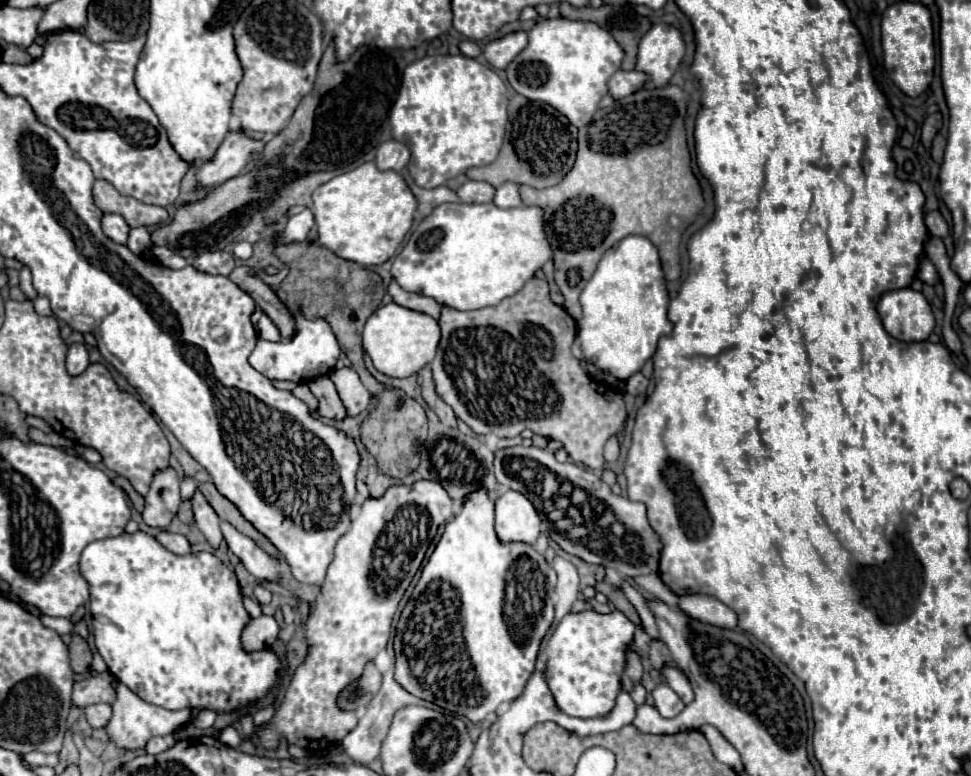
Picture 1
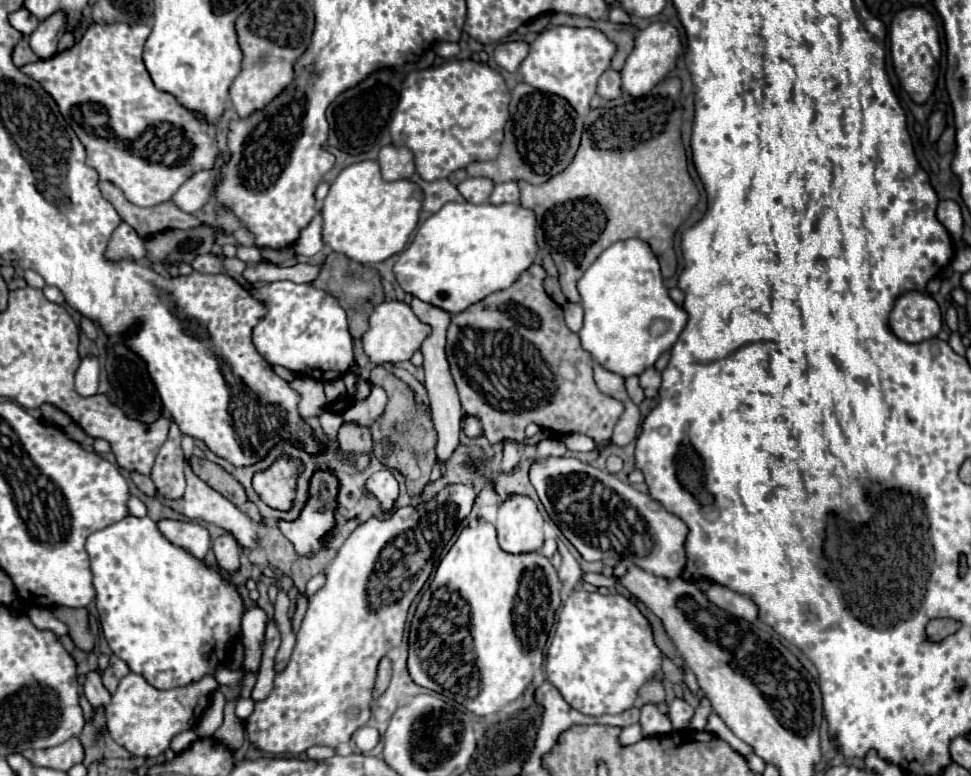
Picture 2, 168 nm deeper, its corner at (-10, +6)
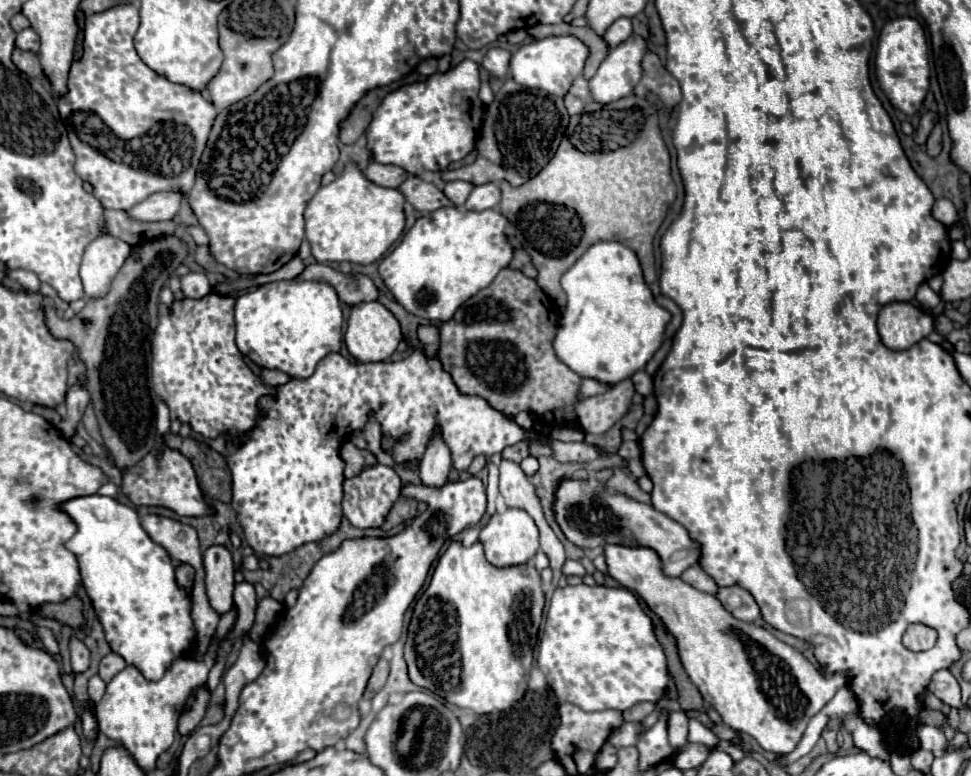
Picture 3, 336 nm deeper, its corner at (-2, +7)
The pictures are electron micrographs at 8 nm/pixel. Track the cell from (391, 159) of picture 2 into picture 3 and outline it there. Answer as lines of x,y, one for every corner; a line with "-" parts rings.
370,158
368,168
364,170
364,174
366,174
366,178
372,180
374,184
386,186
386,188
398,188
398,186
408,178
408,174
406,174
402,168
390,166
390,164
388,164
388,166
386,166
386,164
378,164
378,162
372,160
372,158

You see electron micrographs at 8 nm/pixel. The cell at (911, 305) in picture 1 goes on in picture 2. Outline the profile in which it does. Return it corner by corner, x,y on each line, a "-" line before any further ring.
910,291
898,297
890,313
892,333
906,343
922,343
932,339
942,329
942,313
938,303
918,291

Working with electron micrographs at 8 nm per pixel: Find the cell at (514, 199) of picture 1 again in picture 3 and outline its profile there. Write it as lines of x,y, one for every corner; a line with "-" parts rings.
482,184
472,190
472,194
466,200
466,208
472,210
488,210
488,208
498,208
500,204
500,188
498,184

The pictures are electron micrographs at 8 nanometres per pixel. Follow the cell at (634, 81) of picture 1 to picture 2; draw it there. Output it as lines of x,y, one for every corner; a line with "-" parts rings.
604,71
598,79
598,85
596,85
596,93
602,97
602,99
616,99
622,95
622,89
620,89
620,73
618,71

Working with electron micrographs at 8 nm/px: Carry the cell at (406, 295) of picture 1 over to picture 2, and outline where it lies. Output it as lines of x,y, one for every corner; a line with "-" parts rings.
412,299
412,311
414,315
432,327
430,335
424,339
420,351
424,355
424,387
428,391
428,399
430,399
430,409
432,409
432,421
434,421
434,429
436,429
436,435
438,435
438,443
436,443
436,457
438,461
448,461
448,457
456,451
458,447
458,437
460,437
460,429
462,429
462,407
460,407
460,401
458,401
458,391
456,391
456,385
452,381
452,375
450,375
450,367
448,367
448,361
446,361
446,353
444,353
444,347
446,347
446,329
450,325
450,315
434,305
428,305
420,299

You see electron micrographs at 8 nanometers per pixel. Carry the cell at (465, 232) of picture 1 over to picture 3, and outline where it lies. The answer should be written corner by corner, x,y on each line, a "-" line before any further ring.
448,206
438,208
422,218
416,220
416,224
406,232
402,242
380,262
380,276
388,290
394,294
396,302
400,302
410,314
424,318
428,322
444,322
454,316
454,312
464,304
468,298
472,298
476,292
484,290
500,270
504,270
512,258
514,250
508,242
508,236
504,232
508,220
498,210
482,210
474,212
468,208

